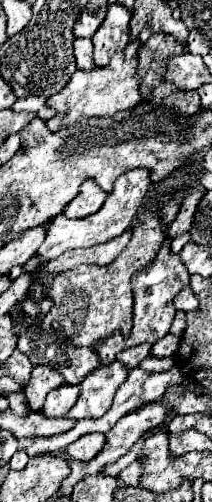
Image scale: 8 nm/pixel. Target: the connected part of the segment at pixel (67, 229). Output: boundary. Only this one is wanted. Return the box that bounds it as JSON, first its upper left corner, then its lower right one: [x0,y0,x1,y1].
[38,169,152,259]

